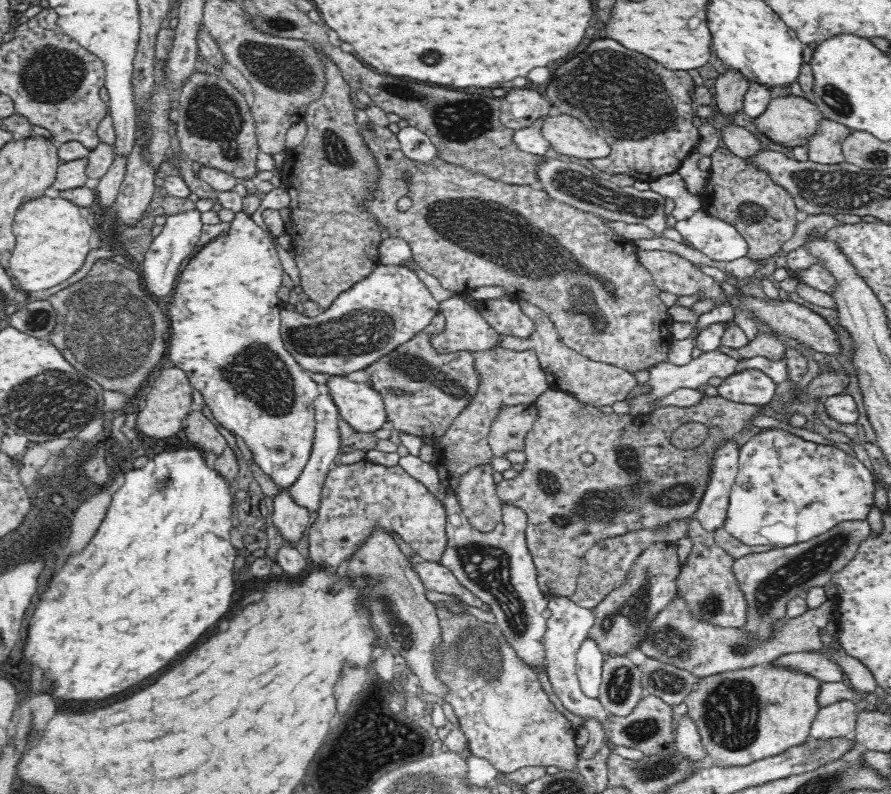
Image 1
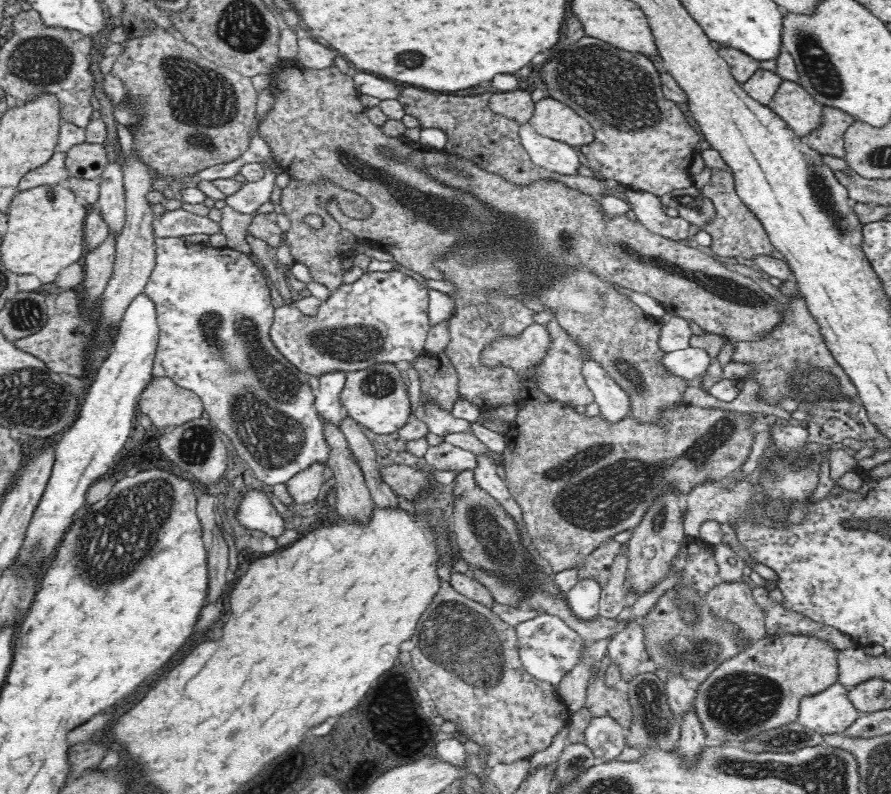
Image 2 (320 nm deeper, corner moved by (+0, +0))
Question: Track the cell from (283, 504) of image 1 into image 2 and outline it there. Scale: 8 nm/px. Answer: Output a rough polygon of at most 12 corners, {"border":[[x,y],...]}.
{"border":[[313,463],[288,480],[296,502],[317,498],[324,463]]}

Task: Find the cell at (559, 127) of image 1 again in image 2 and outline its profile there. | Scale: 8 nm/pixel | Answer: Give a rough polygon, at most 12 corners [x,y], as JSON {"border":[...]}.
{"border":[[546,96],[529,123],[570,146],[594,140],[591,124],[571,106]]}

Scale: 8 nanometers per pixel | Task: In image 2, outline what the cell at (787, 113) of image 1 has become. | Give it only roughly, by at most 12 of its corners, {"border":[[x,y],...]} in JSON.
{"border":[[783,80],[769,108],[798,135],[812,132],[823,106]]}

